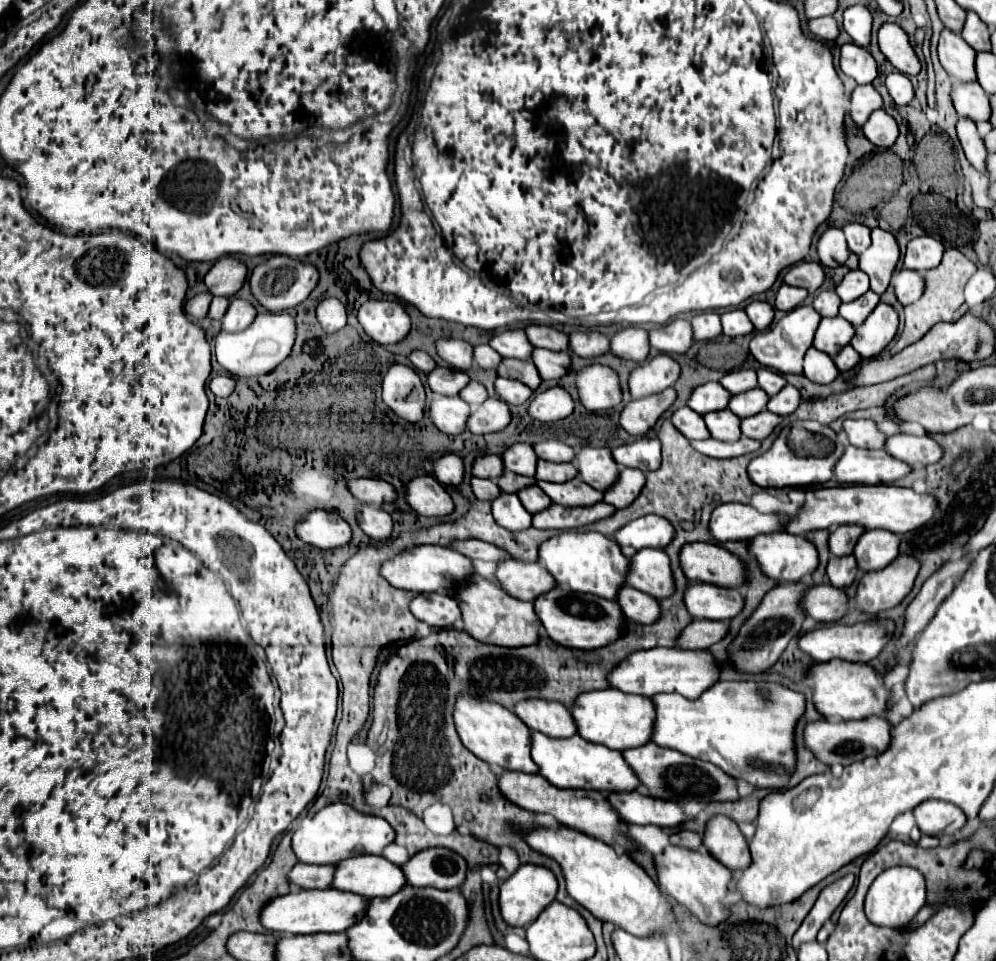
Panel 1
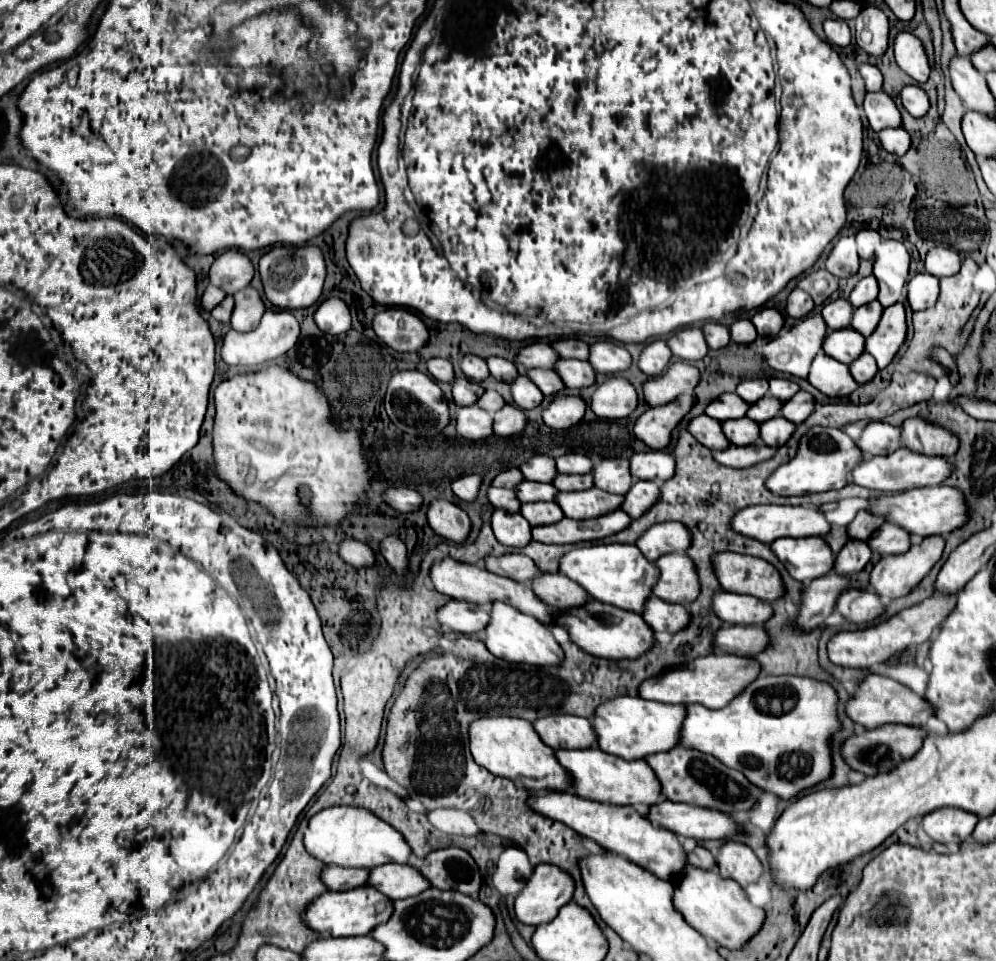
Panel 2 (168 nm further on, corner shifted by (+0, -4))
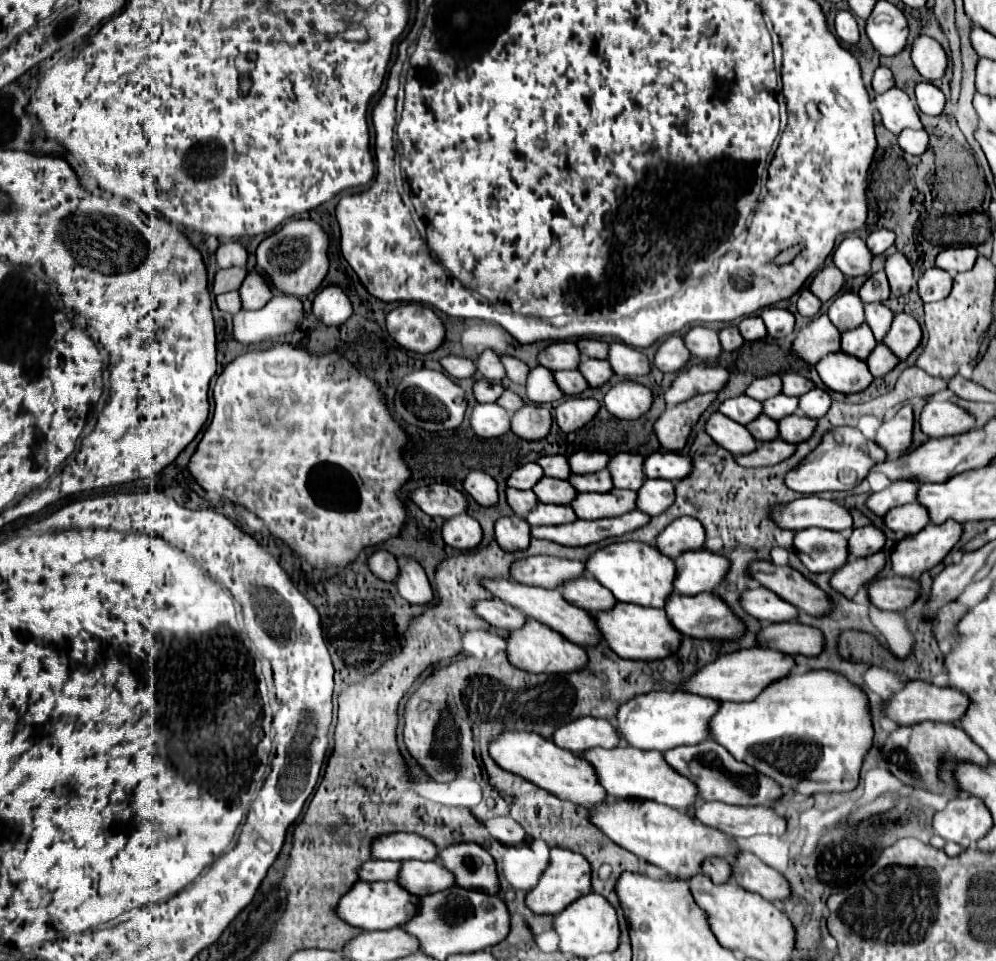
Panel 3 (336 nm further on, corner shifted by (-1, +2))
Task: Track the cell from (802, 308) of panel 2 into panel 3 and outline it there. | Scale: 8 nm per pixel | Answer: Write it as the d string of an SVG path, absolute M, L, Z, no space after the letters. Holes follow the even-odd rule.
M804 289L800 291L800 299L798 299L798 313L804 315L804 317L816 317L818 311L822 307L822 301L810 291L810 289Z

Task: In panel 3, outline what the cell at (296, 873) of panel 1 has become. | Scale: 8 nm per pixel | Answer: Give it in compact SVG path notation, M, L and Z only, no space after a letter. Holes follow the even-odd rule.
M370 859L358 869L358 875L362 881L396 881L398 871L400 871L400 861Z

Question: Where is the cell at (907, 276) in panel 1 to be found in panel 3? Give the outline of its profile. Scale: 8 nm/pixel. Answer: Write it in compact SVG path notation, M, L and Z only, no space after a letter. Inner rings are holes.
M932 267L918 281L918 293L924 303L946 299L952 291L952 275L944 269Z

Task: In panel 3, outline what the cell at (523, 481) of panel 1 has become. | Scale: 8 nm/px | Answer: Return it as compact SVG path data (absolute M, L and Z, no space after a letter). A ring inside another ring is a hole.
M542 477L536 487L532 489L542 503L556 503L556 505L570 505L576 499L578 491L564 479Z

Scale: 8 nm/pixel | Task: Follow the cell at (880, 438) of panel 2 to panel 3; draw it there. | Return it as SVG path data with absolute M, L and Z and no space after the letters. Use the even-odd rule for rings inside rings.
M904 405L892 419L886 419L878 433L876 443L888 451L888 455L898 455L910 449L914 431L914 411L912 405Z

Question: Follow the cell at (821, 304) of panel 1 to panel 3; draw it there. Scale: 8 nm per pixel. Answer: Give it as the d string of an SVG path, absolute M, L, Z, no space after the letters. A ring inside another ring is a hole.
M844 293L828 309L830 321L838 331L850 331L864 323L864 303L856 293Z

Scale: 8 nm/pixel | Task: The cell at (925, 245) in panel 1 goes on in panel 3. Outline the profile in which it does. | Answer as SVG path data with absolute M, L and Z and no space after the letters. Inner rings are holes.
M950 247L944 249L938 259L936 259L936 267L946 269L948 273L960 273L960 271L968 271L974 267L978 257L976 247Z

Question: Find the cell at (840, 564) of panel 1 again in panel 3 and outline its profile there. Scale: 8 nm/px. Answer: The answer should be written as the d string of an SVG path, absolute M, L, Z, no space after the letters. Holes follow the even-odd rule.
M868 525L862 529L852 529L848 547L850 547L850 555L868 557L868 555L880 551L884 547L884 543L886 543L884 533L878 527Z

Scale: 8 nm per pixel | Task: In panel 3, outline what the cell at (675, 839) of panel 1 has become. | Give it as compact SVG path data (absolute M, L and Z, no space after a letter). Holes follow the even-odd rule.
M710 857L702 863L702 873L712 879L712 883L728 883L732 877L732 865L728 863L728 859Z

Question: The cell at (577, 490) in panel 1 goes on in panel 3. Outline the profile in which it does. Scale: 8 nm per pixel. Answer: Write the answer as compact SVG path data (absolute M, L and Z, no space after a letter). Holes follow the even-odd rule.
M612 489L608 493L580 493L572 509L578 519L604 519L612 515L624 515L624 511L636 509L636 491Z

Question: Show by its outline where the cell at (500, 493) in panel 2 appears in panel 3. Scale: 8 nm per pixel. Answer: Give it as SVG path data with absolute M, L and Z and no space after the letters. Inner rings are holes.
M508 489L506 495L508 495L508 503L510 503L510 507L512 507L514 513L520 515L520 517L526 517L528 511L532 511L532 507L536 507L536 503L538 503L534 491Z

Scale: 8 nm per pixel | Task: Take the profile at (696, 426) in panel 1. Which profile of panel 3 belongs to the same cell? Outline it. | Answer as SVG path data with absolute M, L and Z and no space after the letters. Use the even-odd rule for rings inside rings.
M722 413L710 415L706 423L706 433L724 449L728 449L732 455L744 455L748 451L756 451L758 441L752 439L748 429L732 419L728 419Z

